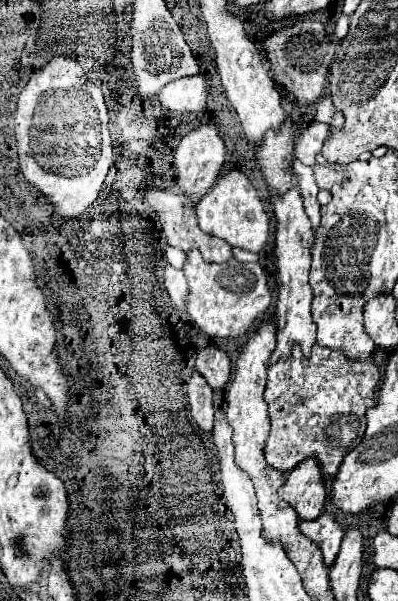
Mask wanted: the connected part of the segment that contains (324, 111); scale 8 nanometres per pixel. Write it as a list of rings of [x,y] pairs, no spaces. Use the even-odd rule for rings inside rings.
[[[323,97],[323,99],[317,103],[313,119],[319,121],[319,123],[327,123],[327,125],[331,125],[331,127],[337,127],[337,129],[341,129],[343,123],[345,123],[343,113],[333,107],[333,101],[331,101],[329,97]]]

